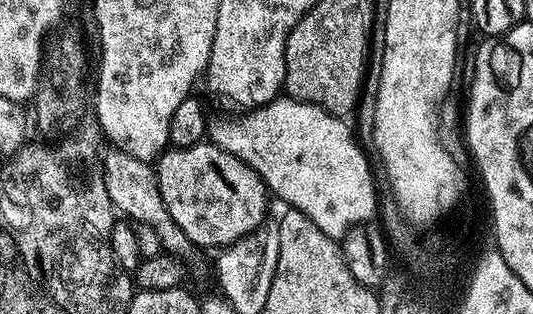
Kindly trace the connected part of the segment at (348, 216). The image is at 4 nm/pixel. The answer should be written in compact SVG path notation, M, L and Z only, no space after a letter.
M276 98L270 100L268 104L261 105L260 108L253 108L239 115L243 116L237 117L236 120L212 119L209 124L210 143L215 144L218 148L225 150L229 154L238 156L241 162L248 164L248 166L262 178L264 184L267 186L268 193L270 193L274 199L276 196L277 199L284 200L284 205L286 205L287 208L295 208L301 214L308 216L317 226L317 230L321 230L329 239L336 242L342 241L344 234L349 231L352 224L365 224L376 219L376 192L373 168L367 165L367 156L363 153L366 151L361 147L352 125L351 128L347 125L348 121L346 119L334 116L331 112L327 112L324 108L319 108L315 104L306 104L300 100L290 98Z

